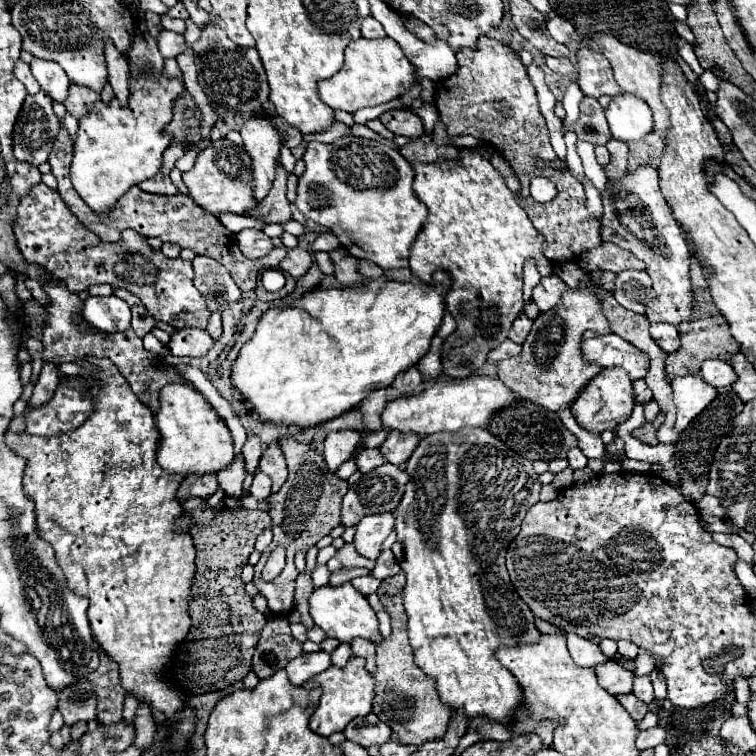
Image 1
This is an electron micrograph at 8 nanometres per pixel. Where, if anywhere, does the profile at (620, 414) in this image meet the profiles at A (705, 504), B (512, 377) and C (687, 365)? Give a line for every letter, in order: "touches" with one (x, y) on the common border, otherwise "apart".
A: apart
B: touches (584, 388)
C: apart

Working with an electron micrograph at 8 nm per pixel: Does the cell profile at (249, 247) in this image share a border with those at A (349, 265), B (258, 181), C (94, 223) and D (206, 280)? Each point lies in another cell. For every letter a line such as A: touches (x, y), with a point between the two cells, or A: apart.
A: apart
B: apart
C: touches (245, 256)
D: apart

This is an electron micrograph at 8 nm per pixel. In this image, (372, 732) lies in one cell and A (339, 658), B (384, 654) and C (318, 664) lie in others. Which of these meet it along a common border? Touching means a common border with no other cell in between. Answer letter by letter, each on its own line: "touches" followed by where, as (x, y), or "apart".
A: apart
B: touches (383, 721)
C: apart

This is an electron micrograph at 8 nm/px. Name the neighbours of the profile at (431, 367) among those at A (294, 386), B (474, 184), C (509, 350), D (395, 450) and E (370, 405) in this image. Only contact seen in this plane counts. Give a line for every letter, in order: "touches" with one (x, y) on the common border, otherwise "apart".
A: touches (427, 350)
B: touches (440, 357)
C: apart
D: apart
E: apart

